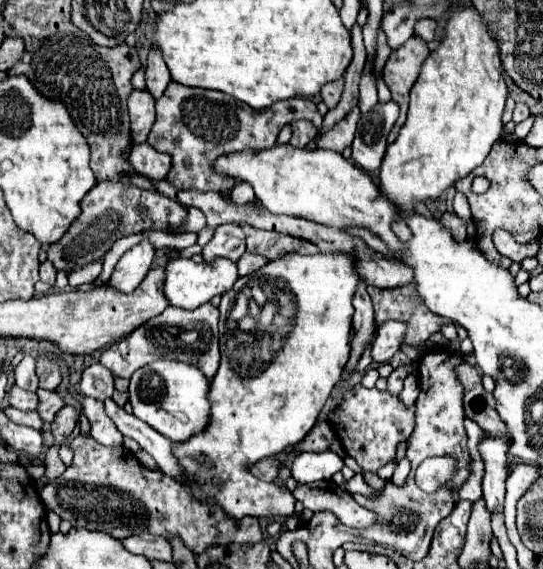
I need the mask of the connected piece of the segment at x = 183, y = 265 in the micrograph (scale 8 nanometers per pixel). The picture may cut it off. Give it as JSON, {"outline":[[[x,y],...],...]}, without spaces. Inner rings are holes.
{"outline":[[[176,258],[166,264],[164,292],[172,306],[194,310],[194,308],[210,302],[214,296],[222,296],[222,294],[230,292],[230,288],[234,286],[234,282],[238,278],[240,278],[238,266],[236,266],[236,262],[232,262],[228,258],[216,258],[212,264],[208,264],[208,262],[196,264],[194,260],[188,260],[188,258]]]}

